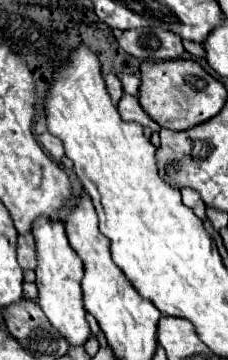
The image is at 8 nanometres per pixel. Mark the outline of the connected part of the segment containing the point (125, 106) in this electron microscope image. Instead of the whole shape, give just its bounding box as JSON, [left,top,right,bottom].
[117,94,161,132]

